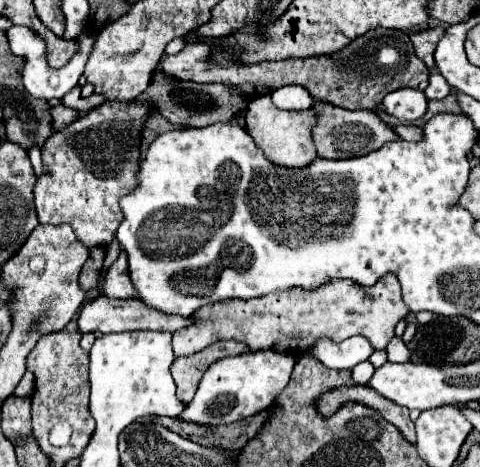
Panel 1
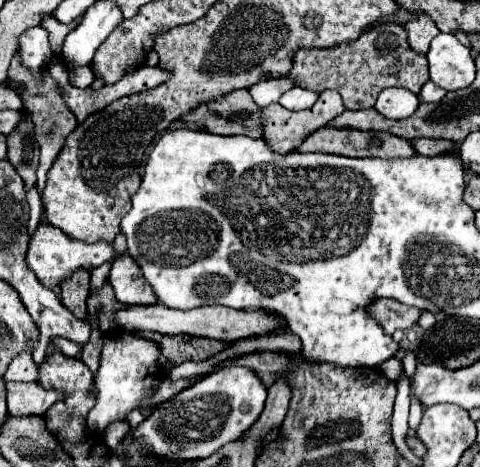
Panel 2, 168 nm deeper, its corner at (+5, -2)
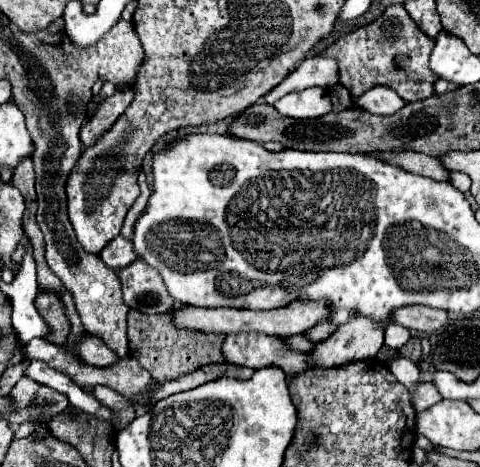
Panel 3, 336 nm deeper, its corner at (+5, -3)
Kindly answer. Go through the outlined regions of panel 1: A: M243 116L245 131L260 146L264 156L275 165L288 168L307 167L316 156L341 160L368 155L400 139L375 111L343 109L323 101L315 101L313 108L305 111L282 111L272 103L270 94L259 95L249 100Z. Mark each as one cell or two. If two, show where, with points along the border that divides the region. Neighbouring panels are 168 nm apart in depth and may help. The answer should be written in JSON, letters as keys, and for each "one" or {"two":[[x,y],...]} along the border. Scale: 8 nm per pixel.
{"A":{"two":[[312,108],[316,111],[316,122],[311,133],[317,155]]}}

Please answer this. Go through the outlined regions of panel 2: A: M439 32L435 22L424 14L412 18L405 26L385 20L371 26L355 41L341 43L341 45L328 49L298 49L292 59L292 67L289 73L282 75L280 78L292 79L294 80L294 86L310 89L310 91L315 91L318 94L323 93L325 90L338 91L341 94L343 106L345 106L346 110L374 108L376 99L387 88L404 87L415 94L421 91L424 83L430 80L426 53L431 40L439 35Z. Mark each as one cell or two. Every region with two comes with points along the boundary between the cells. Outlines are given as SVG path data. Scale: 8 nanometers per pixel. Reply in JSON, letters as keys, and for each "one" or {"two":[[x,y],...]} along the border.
{"A":{"two":[[404,26],[409,46],[415,52],[425,55]]}}

